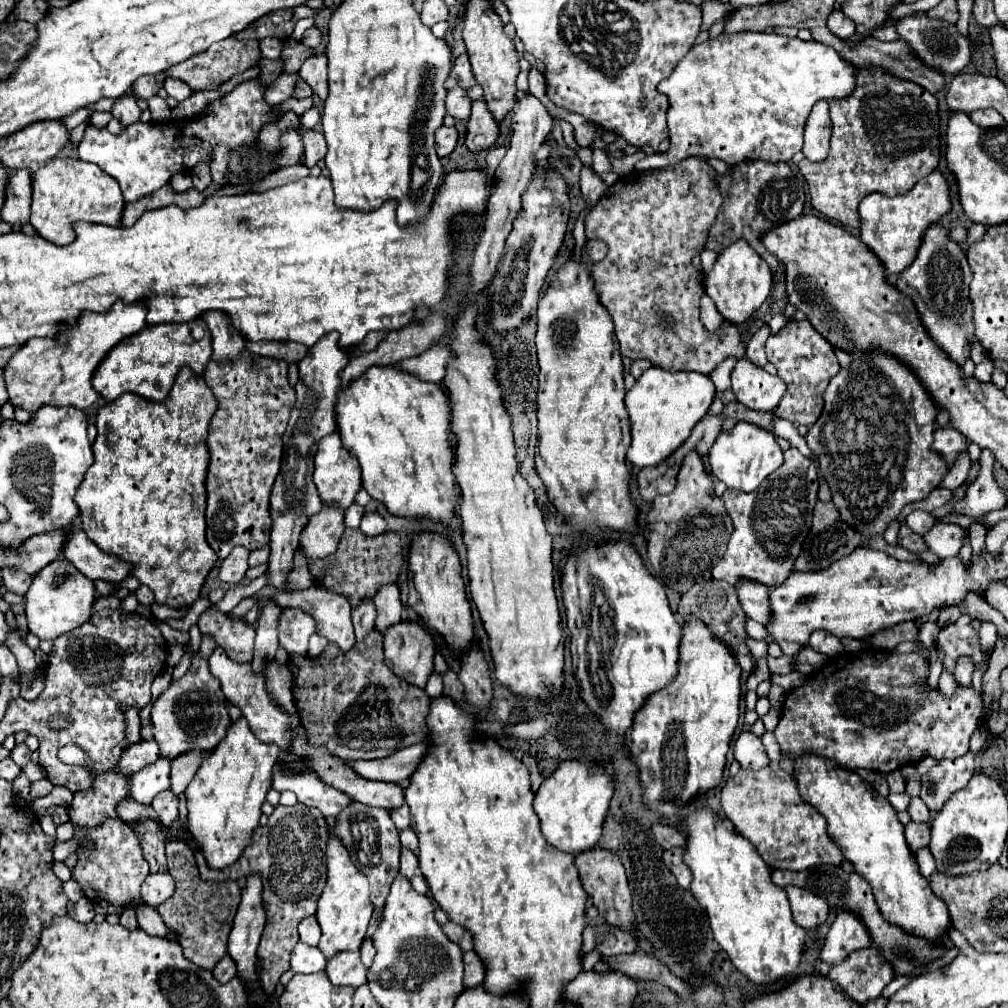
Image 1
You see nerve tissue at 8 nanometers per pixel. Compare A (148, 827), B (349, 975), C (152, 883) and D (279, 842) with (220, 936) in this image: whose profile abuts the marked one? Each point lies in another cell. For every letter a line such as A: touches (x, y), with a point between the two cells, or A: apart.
A: touches (166, 857)
B: apart
C: touches (174, 889)
D: touches (208, 880)

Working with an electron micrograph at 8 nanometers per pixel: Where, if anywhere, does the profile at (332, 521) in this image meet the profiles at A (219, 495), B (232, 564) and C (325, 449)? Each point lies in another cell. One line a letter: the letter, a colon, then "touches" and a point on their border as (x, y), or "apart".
A: apart
B: apart
C: touches (335, 505)

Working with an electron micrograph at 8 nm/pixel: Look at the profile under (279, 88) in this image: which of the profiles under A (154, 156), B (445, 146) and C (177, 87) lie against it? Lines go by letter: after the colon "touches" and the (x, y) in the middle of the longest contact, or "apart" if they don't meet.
A: touches (266, 101)
B: apart
C: apart

